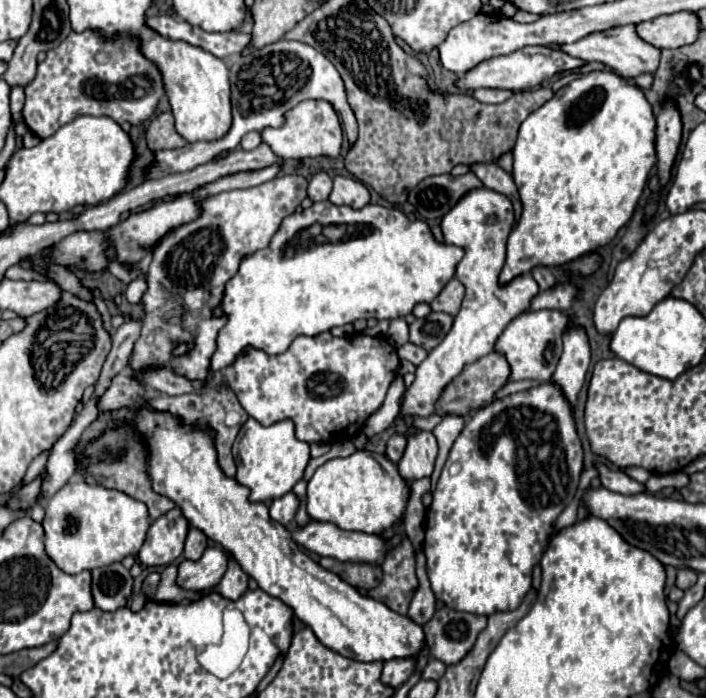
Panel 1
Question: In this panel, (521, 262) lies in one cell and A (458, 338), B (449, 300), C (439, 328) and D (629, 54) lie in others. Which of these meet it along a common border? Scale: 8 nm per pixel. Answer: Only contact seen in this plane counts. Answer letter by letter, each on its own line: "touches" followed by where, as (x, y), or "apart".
A: touches (504, 262)
B: apart
C: apart
D: touches (618, 74)

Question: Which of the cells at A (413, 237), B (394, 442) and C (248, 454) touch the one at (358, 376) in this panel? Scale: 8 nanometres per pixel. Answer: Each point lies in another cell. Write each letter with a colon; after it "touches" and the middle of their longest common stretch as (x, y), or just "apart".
A: touches (273, 353)
B: apart
C: touches (278, 422)

